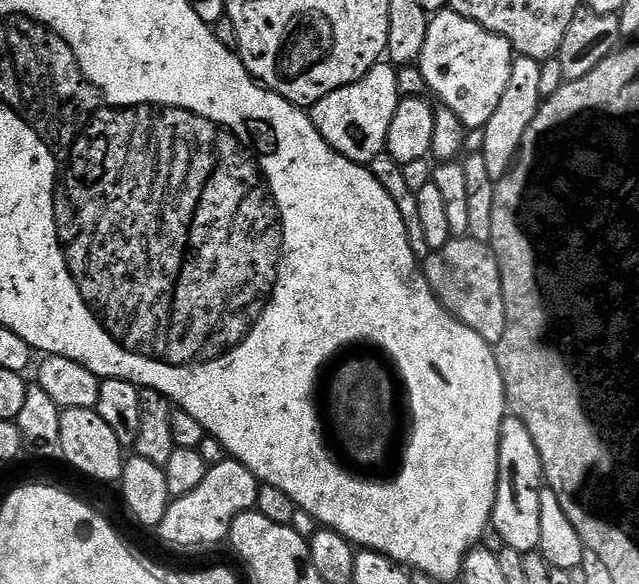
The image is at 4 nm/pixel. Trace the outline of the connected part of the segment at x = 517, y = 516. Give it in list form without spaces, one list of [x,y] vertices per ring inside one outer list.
[[[506,415],[499,430],[499,458],[497,459],[497,493],[493,507],[492,531],[497,531],[497,536],[504,547],[519,553],[535,552],[540,549],[539,542],[539,498],[545,478],[543,462],[539,458],[539,450],[535,450],[535,438],[531,438],[531,430],[523,426],[518,416]]]

